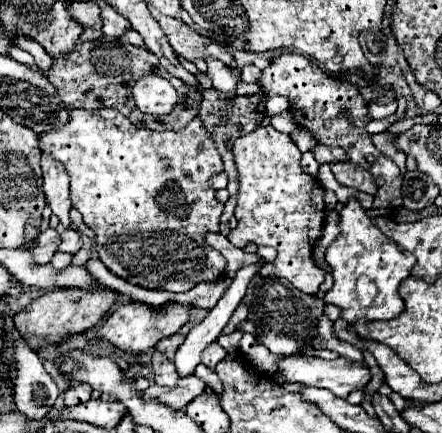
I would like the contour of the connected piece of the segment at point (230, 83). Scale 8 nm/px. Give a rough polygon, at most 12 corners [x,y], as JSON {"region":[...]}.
{"region":[[205,59],[213,89],[235,97],[237,77],[217,59]]}

